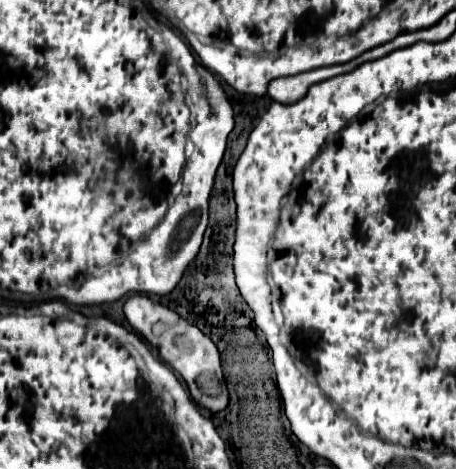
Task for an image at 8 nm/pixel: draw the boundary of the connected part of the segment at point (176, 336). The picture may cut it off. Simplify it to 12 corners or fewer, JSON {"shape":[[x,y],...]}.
{"shape":[[145,294],[127,322],[213,412],[229,404],[217,346]]}

